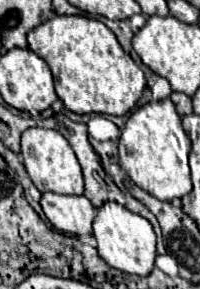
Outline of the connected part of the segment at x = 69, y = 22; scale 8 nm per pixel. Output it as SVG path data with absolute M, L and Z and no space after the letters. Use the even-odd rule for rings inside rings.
M53 16L51 20L43 22L41 26L33 28L27 34L29 48L47 62L47 66L53 72L55 78L55 92L65 104L75 114L113 114L113 116L123 116L131 112L141 98L145 90L145 76L141 68L133 62L133 58L119 46L115 34L99 20L87 18L87 16Z

